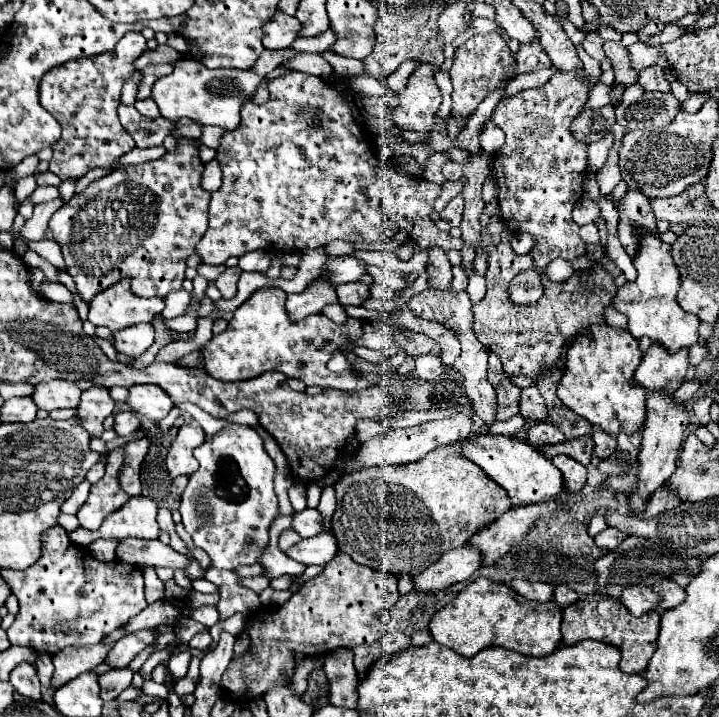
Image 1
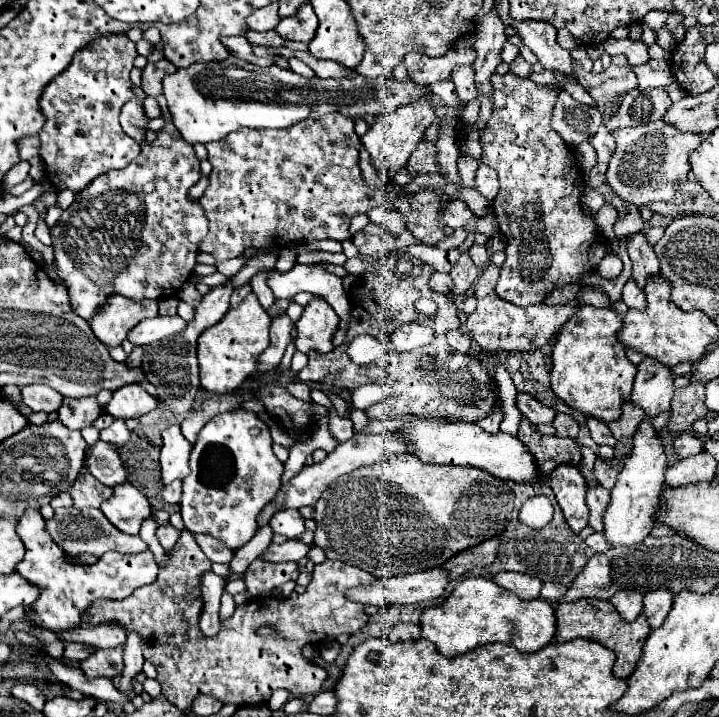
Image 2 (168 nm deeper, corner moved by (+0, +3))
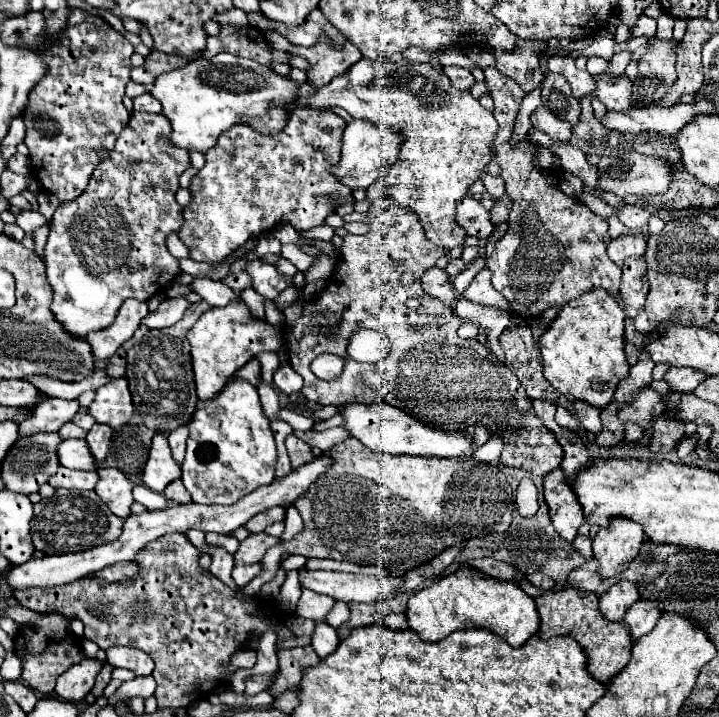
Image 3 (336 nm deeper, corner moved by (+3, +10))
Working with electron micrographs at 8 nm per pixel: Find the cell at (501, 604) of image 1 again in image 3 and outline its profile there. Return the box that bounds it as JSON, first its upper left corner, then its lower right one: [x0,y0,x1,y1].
[406,567,540,647]

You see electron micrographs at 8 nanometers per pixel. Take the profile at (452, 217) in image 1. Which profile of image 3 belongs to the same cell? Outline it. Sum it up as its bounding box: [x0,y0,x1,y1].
[456,197,492,239]

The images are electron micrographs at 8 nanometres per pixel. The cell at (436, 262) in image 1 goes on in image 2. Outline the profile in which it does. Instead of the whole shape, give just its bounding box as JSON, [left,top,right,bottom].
[429,272,453,294]

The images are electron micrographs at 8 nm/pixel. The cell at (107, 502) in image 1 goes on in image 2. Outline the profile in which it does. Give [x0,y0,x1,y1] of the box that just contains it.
[71,474,113,508]

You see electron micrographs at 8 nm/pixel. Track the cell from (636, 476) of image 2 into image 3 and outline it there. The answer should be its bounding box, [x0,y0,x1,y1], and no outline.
[592,521,642,579]

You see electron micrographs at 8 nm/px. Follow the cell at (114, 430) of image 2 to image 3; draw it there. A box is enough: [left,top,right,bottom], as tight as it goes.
[86,425,112,467]

